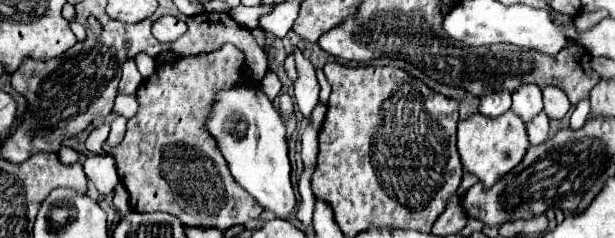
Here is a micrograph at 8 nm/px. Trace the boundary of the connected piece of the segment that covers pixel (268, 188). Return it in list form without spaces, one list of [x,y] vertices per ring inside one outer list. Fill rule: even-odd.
[[[246,82],[242,86],[220,90],[206,120],[206,130],[228,162],[234,180],[250,192],[262,208],[272,210],[278,218],[286,220],[296,206],[296,196],[290,182],[286,128],[280,112],[272,106],[260,86]]]

